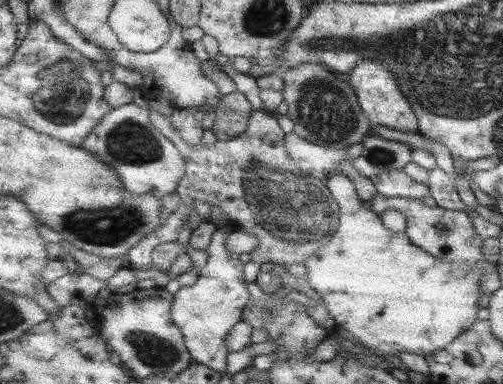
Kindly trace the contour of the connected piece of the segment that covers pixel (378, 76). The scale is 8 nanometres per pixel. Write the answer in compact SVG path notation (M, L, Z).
M360 60L359 63L346 75L347 81L354 89L357 101L371 124L379 124L392 130L416 132L417 116L410 103L398 88L393 72L378 60Z

